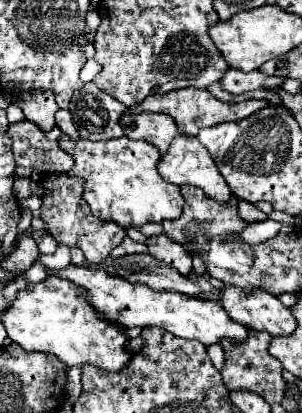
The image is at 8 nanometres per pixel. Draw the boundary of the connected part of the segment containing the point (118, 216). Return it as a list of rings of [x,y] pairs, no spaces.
[[[61,134],[57,144],[73,158],[75,166],[67,172],[67,176],[83,180],[83,200],[99,220],[117,222],[123,228],[139,228],[147,222],[161,224],[163,220],[179,218],[183,212],[183,196],[179,186],[161,178],[157,172],[161,154],[149,142],[131,140],[127,136],[91,142],[85,138],[71,140],[67,134]]]

